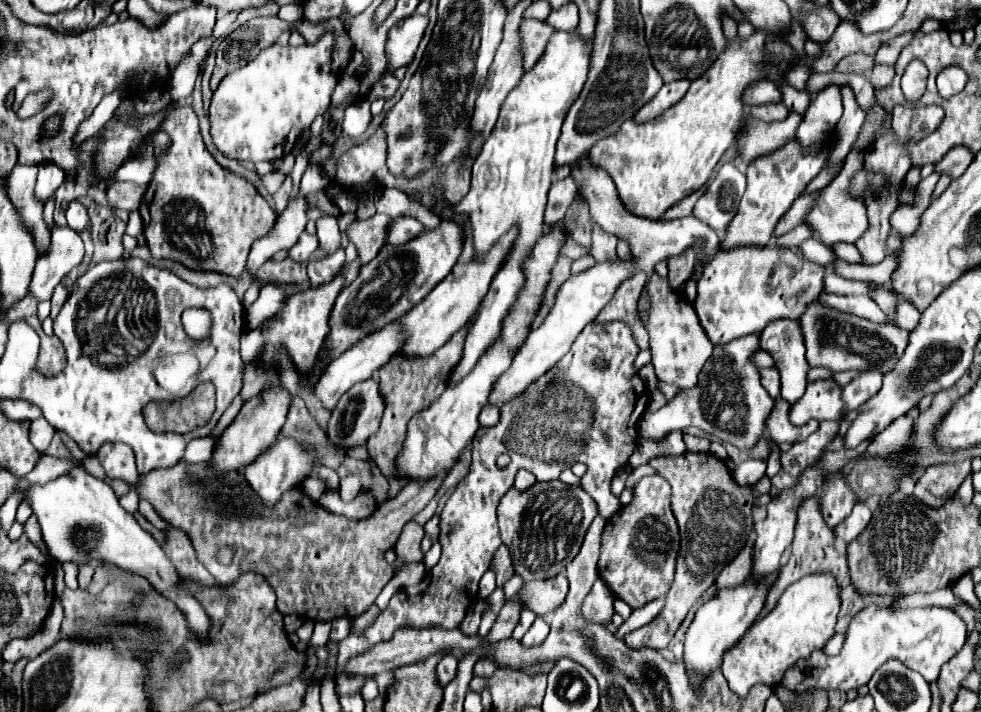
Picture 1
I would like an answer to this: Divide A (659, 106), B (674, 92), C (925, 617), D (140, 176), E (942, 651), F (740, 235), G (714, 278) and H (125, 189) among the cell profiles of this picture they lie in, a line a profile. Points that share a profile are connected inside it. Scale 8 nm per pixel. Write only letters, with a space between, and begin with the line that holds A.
A B
C E
D
F
G
H

